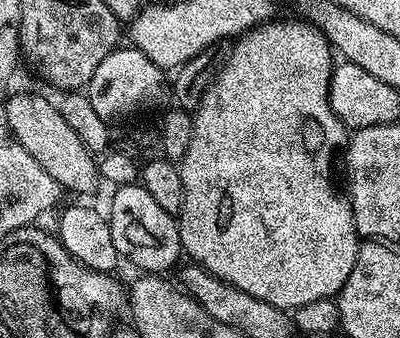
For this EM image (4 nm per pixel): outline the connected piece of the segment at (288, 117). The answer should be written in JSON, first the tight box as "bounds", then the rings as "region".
{"bounds":[179,18,359,310],"region":[[[274,18],[268,24],[261,24],[246,32],[232,45],[233,52],[231,48],[225,64],[203,94],[201,105],[192,113],[191,142],[187,146],[187,154],[179,162],[183,178],[183,210],[179,217],[179,227],[184,255],[190,256],[189,260],[194,265],[202,266],[223,282],[284,310],[307,306],[307,302],[319,302],[319,298],[336,297],[355,266],[359,247],[353,207],[349,205],[348,199],[337,200],[337,196],[333,196],[337,188],[329,188],[329,152],[333,152],[333,144],[337,144],[337,140],[347,140],[345,123],[333,113],[329,105],[329,80],[335,67],[335,52],[329,39],[320,30],[308,22],[292,19]]]}

